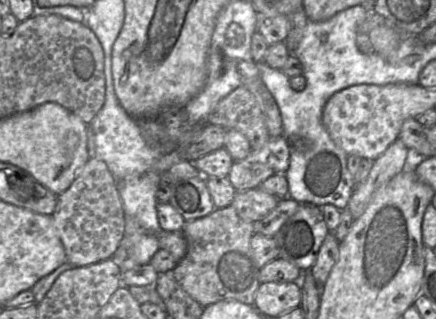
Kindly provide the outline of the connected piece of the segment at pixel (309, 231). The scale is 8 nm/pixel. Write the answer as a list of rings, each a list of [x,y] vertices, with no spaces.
[[[301,203],[274,237],[278,258],[296,265],[301,271],[314,265],[320,246],[330,231],[320,207]]]

